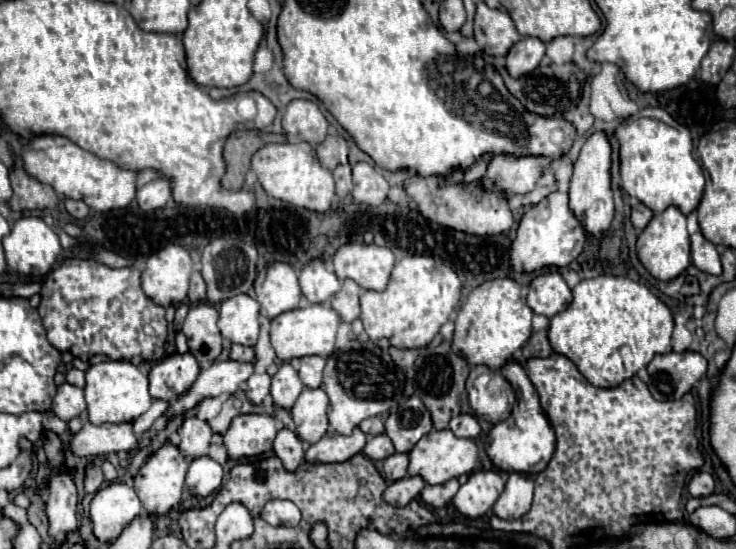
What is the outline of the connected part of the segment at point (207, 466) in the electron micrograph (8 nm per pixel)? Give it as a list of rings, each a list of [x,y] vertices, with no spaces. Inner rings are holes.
[[[210,457],[194,459],[186,473],[186,485],[192,495],[208,497],[222,485],[222,467]]]

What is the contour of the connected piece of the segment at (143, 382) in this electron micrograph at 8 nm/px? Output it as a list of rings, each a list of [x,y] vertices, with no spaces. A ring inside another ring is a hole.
[[[104,361],[92,365],[86,371],[86,403],[88,403],[88,419],[94,425],[102,423],[130,423],[140,417],[152,403],[148,393],[148,377],[138,371],[132,363],[122,361]]]

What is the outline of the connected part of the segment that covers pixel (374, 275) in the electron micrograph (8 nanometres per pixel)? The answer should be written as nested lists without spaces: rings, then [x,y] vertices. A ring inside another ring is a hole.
[[[348,243],[334,255],[334,273],[340,281],[352,279],[362,289],[384,291],[394,267],[394,253],[388,247]]]

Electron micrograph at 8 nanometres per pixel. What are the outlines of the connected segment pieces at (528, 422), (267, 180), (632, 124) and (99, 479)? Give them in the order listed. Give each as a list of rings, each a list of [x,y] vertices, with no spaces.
[[[508,361],[502,367],[502,377],[512,385],[514,391],[518,391],[518,401],[514,405],[516,411],[512,411],[508,419],[496,423],[490,429],[490,433],[488,433],[490,445],[488,445],[486,453],[488,453],[490,461],[494,463],[494,467],[500,469],[500,471],[536,475],[536,473],[546,469],[546,465],[548,465],[548,461],[550,461],[550,457],[554,453],[554,447],[556,447],[554,429],[548,423],[544,411],[540,409],[534,385],[530,383],[526,371],[516,361]]]
[[[270,143],[258,149],[252,157],[252,171],[258,175],[264,191],[294,207],[304,207],[316,213],[326,213],[336,197],[332,171],[322,167],[310,143]]]
[[[646,107],[646,108],[640,109],[640,111],[638,111],[638,113],[634,113],[634,115],[630,115],[630,117],[626,117],[626,119],[624,119],[624,121],[622,121],[622,123],[620,123],[620,125],[618,125],[618,129],[616,129],[616,131],[614,131],[614,135],[616,135],[616,139],[618,139],[618,145],[620,145],[620,179],[622,179],[622,189],[624,189],[624,191],[626,191],[626,193],[628,193],[628,195],[630,195],[630,197],[636,197],[636,199],[638,199],[638,201],[640,201],[640,203],[644,203],[644,205],[646,205],[646,207],[650,207],[650,209],[652,209],[652,211],[654,211],[654,213],[662,213],[662,211],[664,211],[664,209],[668,209],[668,207],[670,207],[670,205],[674,205],[674,207],[678,207],[678,209],[680,209],[680,211],[682,211],[682,213],[684,213],[684,215],[688,215],[688,213],[690,213],[690,211],[694,211],[694,209],[696,209],[696,207],[698,207],[698,203],[700,203],[700,199],[702,199],[702,191],[704,191],[704,173],[702,173],[702,168],[705,172],[705,176],[709,175],[709,184],[710,185],[712,185],[712,181],[710,181],[710,173],[708,173],[708,171],[706,171],[706,167],[704,167],[704,165],[702,165],[702,167],[700,167],[700,163],[698,163],[698,161],[696,161],[696,159],[694,159],[694,157],[692,157],[692,137],[690,137],[690,131],[688,131],[688,129],[686,129],[686,127],[684,127],[684,125],[678,125],[678,123],[676,123],[676,121],[674,121],[674,119],[672,119],[672,117],[670,117],[670,115],[668,115],[668,113],[666,113],[666,110],[661,107]]]
[[[92,465],[86,469],[86,475],[84,475],[84,489],[86,493],[96,493],[104,483],[104,475],[102,475],[102,469]]]

